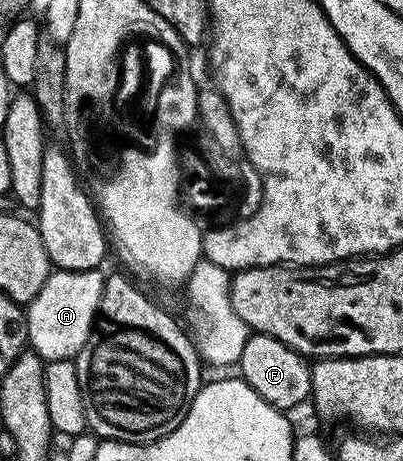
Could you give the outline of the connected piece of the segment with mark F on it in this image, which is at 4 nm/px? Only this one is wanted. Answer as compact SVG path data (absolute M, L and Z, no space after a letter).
M266 335L250 336L249 342L241 348L237 369L241 372L240 384L250 389L263 403L267 403L282 415L289 415L292 409L306 404L309 399L309 371L301 354Z

